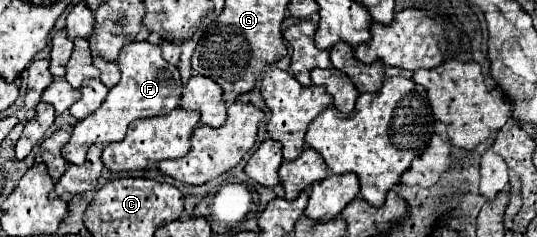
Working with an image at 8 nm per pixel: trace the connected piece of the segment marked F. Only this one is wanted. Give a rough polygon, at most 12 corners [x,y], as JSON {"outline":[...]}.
{"outline":[[129,43],[121,81],[73,127],[61,155],[123,141],[135,119],[165,115],[183,91],[159,45]]}

